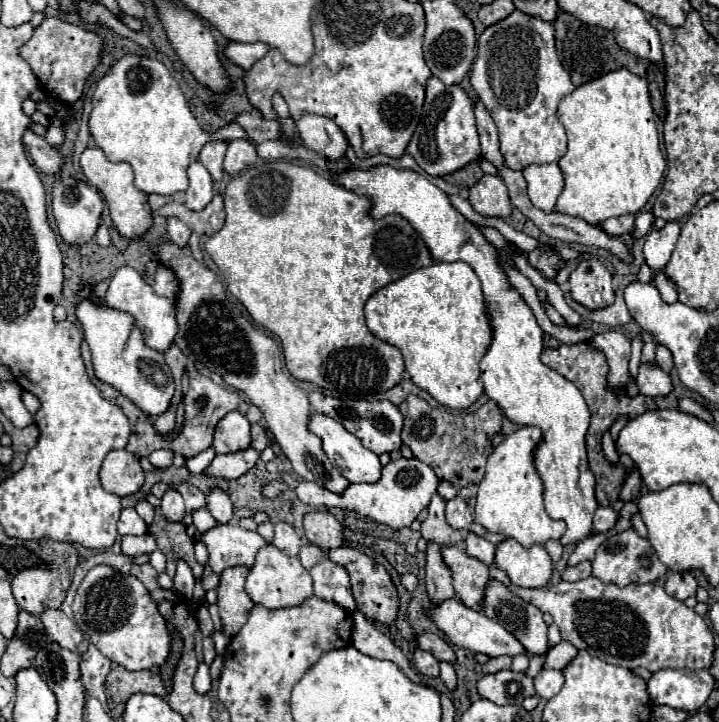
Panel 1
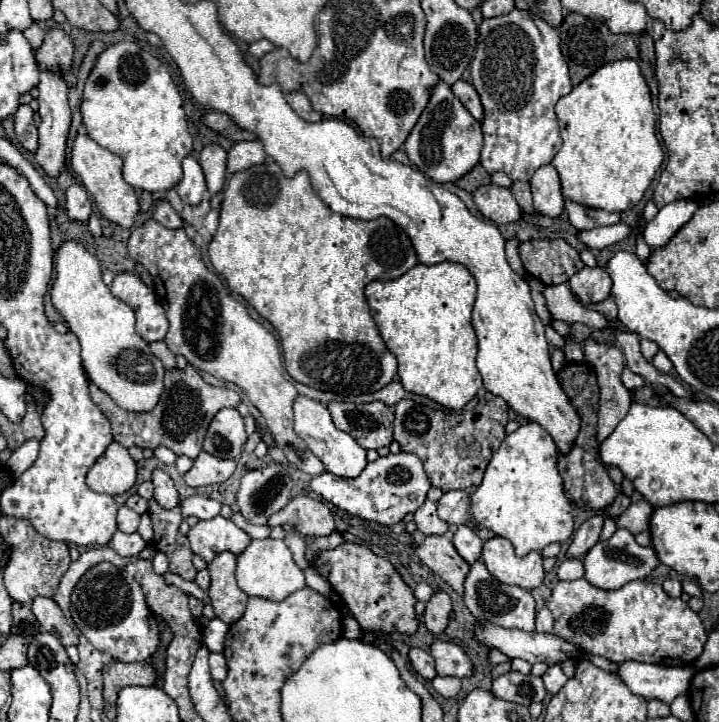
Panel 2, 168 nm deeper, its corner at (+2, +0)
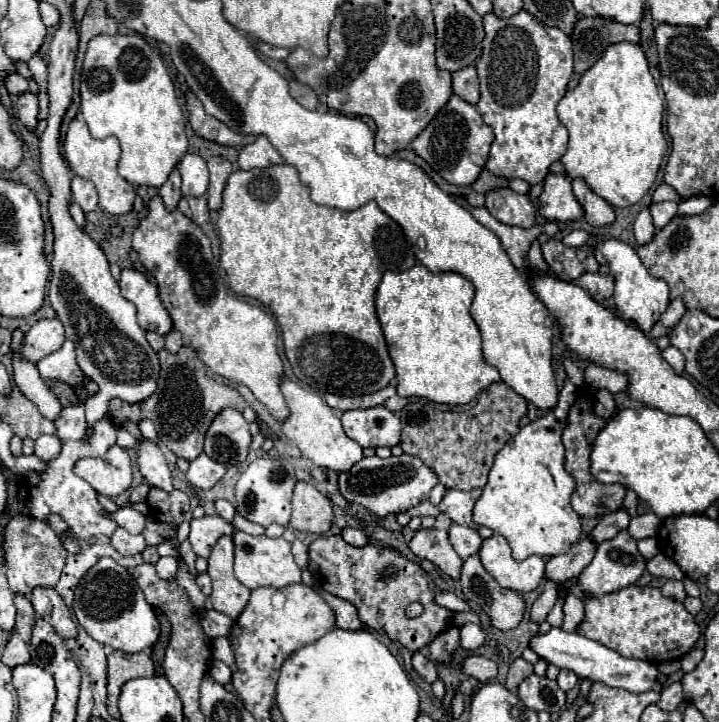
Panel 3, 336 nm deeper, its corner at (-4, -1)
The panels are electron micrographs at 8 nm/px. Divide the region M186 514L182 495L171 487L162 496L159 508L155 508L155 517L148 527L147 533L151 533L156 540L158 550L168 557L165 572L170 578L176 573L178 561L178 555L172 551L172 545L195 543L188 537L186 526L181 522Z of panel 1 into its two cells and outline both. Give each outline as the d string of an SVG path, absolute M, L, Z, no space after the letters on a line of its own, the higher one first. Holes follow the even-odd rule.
M174 487L164 493L159 509L161 509L164 519L170 523L181 523L187 514L183 497Z
M155 508L155 517L152 524L148 527L147 533L152 534L152 537L156 540L158 550L168 557L165 572L170 578L173 578L177 570L178 555L172 551L172 545L190 545L190 543L195 543L188 537L186 526L182 522L170 523L170 521L166 521L162 516L161 509Z

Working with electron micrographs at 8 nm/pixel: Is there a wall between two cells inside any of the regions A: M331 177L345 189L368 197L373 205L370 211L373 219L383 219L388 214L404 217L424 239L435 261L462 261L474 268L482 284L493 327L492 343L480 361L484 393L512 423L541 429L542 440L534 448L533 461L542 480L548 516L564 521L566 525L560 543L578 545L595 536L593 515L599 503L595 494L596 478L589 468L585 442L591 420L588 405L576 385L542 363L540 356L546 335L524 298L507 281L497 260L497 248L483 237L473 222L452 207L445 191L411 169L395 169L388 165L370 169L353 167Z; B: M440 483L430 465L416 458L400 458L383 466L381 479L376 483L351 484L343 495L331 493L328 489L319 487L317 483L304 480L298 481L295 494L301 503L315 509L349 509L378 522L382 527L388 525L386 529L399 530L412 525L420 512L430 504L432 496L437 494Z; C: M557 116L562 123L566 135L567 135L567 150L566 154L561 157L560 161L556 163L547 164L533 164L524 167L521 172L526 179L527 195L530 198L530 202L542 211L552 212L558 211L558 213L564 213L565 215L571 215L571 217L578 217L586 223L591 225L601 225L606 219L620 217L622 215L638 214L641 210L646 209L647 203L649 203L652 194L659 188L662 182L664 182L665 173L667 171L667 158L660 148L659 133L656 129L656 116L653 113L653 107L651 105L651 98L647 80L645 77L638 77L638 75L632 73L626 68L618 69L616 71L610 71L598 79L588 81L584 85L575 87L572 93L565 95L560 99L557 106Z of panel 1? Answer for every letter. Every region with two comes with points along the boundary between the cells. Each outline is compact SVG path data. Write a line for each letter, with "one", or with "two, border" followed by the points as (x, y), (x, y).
A: one
B: one
C: two, border (555, 163), (559, 166), (564, 182), (556, 199), (555, 209)

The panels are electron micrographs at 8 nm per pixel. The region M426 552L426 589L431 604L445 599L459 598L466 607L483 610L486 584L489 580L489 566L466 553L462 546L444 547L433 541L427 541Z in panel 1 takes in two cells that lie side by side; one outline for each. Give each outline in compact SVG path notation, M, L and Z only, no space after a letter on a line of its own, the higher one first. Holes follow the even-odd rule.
M427 541L425 552L426 579L424 581L431 604L455 598L452 572L442 558L442 546L439 543Z
M442 546L442 558L452 572L455 596L466 607L482 611L489 566L468 555L462 546Z

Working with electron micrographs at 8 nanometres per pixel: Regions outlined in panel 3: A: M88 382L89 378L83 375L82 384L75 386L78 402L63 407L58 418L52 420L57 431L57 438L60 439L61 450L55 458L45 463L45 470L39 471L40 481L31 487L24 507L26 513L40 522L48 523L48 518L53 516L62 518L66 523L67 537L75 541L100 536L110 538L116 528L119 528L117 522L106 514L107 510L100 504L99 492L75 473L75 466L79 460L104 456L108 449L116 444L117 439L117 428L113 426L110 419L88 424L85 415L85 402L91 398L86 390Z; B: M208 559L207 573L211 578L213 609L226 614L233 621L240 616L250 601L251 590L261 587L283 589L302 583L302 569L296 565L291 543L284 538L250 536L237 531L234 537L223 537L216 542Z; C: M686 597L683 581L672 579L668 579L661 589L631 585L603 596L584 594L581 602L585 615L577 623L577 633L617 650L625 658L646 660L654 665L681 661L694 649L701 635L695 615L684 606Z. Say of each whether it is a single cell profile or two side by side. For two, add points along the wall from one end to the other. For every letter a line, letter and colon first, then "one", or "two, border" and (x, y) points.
A: one
B: two, border (233, 537), (233, 573), (250, 591)
C: two, border (661, 589), (664, 595), (683, 603)

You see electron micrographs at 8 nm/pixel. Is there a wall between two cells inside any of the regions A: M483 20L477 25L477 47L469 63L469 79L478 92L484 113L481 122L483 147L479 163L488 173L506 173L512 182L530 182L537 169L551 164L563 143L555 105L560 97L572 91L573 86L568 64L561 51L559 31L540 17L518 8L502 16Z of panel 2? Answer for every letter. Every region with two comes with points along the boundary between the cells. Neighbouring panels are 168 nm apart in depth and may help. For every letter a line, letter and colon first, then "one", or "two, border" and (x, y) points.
A: one

